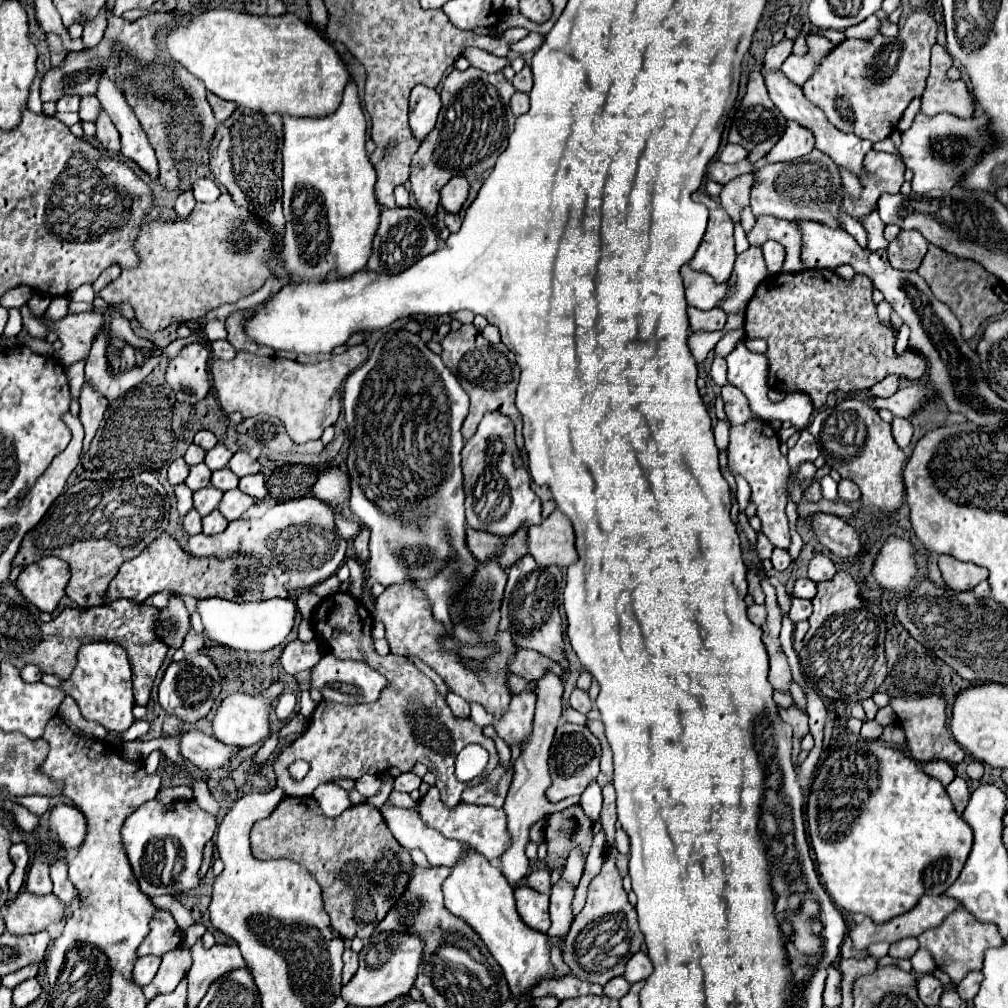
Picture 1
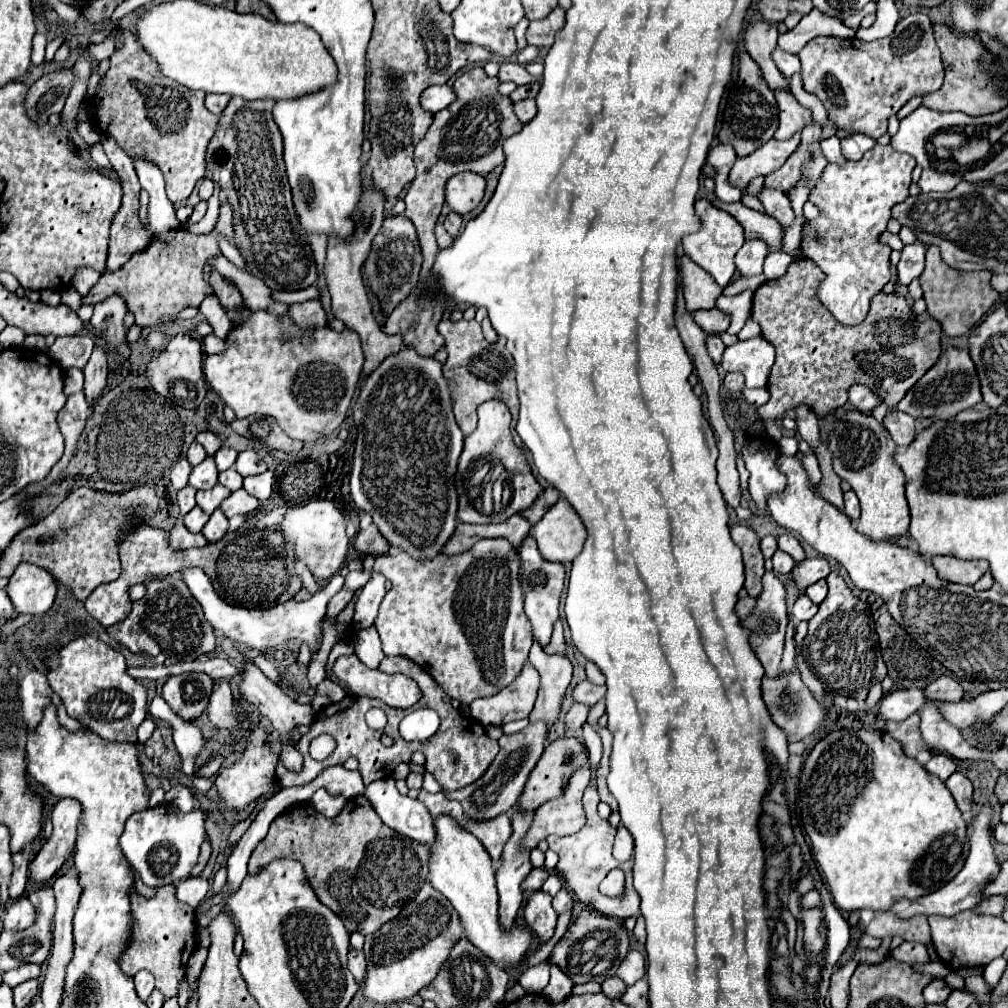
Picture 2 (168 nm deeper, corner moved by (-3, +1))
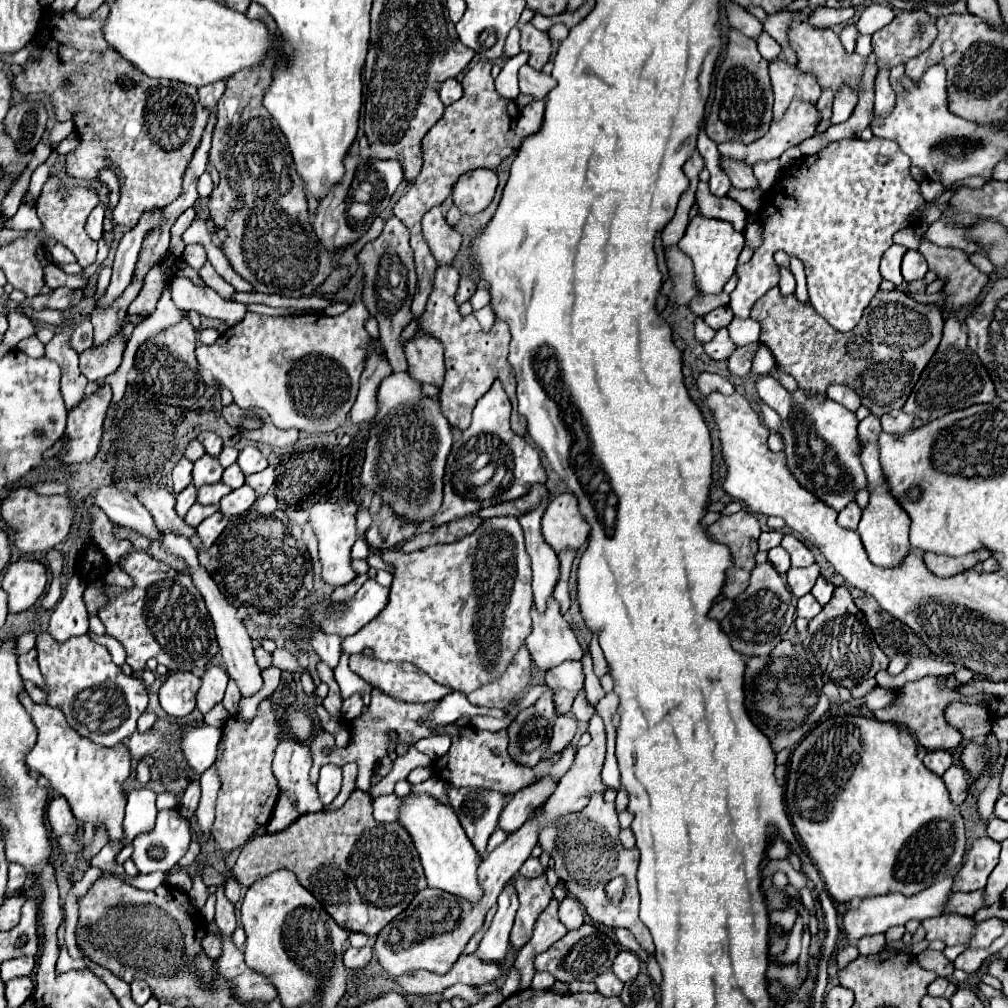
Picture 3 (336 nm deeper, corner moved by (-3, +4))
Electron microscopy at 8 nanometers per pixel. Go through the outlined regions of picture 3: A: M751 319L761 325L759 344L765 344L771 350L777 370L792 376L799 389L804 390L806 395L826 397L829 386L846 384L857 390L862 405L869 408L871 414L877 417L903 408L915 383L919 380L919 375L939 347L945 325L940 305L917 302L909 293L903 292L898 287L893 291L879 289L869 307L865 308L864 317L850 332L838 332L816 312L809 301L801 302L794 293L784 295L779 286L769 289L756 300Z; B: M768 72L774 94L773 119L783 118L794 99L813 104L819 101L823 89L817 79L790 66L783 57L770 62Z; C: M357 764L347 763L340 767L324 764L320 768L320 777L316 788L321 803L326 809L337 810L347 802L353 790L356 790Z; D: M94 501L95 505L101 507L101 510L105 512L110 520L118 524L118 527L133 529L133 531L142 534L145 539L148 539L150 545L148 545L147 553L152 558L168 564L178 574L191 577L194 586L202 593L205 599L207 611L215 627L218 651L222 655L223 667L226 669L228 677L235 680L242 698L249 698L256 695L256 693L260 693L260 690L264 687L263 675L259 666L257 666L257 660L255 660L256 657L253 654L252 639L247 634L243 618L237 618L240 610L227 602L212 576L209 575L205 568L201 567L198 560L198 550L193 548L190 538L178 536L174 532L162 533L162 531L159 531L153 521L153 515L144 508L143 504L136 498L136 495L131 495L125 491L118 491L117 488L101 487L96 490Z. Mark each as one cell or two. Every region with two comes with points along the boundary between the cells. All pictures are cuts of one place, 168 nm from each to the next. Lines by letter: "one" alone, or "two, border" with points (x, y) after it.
A: one
B: one
C: two, border (342, 767), (340, 789), (336, 798), (326, 807)
D: two, border (164, 533), (162, 536), (163, 546), (171, 554), (178, 556), (183, 561), (190, 575)

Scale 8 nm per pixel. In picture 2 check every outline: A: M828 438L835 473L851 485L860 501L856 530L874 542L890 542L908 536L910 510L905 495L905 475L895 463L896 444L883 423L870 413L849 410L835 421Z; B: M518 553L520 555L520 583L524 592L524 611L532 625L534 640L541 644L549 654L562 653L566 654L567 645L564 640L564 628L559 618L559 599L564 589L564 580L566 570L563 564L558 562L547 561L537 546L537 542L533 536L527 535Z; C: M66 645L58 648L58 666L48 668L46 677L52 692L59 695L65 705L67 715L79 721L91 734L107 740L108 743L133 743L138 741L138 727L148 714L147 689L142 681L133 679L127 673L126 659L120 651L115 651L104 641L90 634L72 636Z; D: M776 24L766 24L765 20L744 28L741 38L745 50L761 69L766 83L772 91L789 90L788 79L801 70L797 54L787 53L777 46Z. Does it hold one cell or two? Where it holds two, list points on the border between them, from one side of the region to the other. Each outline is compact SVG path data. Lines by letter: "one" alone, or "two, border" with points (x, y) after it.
A: one
B: two, border (558, 618), (552, 624), (551, 636), (547, 646), (544, 648)
C: one
D: two, border (776, 45), (771, 52), (772, 61), (787, 80)

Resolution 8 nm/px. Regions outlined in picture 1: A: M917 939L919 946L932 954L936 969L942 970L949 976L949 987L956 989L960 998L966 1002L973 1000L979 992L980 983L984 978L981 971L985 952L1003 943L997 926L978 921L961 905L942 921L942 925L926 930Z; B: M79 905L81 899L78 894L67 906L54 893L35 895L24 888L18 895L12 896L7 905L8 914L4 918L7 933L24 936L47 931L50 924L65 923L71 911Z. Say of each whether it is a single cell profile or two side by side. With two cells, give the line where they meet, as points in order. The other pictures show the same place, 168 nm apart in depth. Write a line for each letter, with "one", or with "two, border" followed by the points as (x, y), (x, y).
A: two, border (980, 971), (970, 971), (955, 988)
B: one

